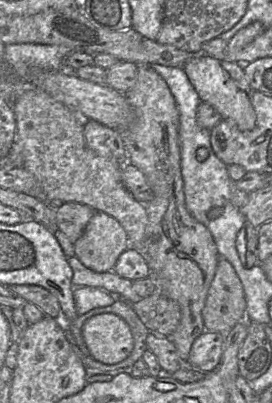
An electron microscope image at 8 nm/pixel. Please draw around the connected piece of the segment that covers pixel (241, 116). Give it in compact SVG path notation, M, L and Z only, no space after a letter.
M201 53L189 60L183 70L201 101L213 106L222 119L234 121L241 131L249 131L255 127L256 113L250 99L252 89L245 76L243 64L218 60Z

